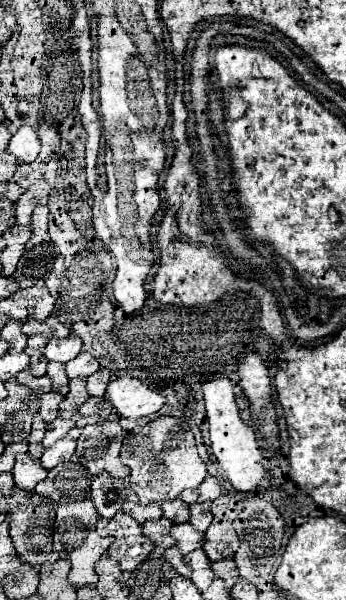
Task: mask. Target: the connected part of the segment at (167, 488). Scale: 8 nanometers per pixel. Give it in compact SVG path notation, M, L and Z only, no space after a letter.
M157 417L143 427L131 429L123 439L121 463L131 469L129 481L143 505L177 499L181 491L197 487L207 473L189 425L177 417Z

